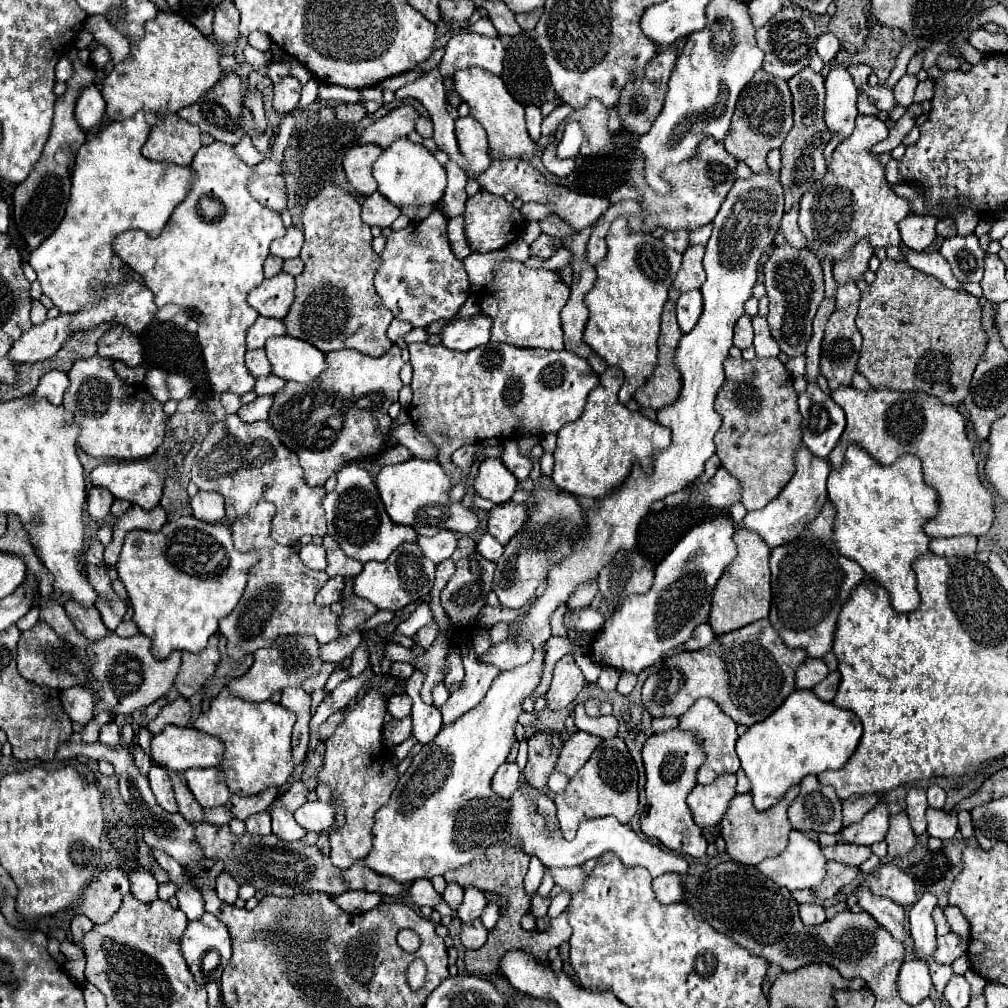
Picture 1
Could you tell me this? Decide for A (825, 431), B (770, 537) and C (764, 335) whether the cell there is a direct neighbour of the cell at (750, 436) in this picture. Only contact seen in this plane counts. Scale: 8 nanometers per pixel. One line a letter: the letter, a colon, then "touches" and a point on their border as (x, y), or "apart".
A: touches (801, 418)
B: touches (785, 485)
C: touches (766, 358)

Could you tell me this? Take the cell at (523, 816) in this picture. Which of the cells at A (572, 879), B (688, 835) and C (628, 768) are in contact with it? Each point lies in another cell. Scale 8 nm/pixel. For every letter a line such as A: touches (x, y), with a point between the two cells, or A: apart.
A: touches (566, 867)
B: touches (662, 846)
C: touches (591, 818)

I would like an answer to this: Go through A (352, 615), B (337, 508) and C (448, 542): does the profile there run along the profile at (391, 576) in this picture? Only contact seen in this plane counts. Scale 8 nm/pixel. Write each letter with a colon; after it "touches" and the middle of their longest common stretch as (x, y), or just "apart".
A: touches (368, 601)
B: touches (390, 554)
C: touches (423, 554)

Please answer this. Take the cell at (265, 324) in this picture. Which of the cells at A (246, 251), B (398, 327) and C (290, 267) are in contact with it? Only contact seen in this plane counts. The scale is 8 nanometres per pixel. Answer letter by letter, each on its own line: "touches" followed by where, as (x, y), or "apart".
A: touches (247, 331)
B: apart
C: apart

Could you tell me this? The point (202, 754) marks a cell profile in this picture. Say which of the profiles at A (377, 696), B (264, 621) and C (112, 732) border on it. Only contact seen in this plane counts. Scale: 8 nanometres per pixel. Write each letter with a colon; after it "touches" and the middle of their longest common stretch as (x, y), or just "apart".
A: apart
B: apart
C: apart

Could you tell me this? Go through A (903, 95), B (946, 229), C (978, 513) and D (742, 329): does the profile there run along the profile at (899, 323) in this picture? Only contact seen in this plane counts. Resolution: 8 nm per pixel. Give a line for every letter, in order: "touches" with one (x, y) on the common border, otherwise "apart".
A: apart
B: apart
C: touches (917, 390)
D: apart

